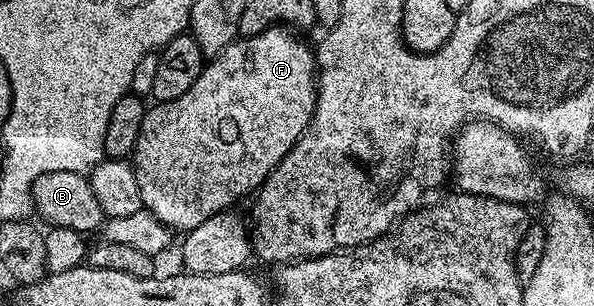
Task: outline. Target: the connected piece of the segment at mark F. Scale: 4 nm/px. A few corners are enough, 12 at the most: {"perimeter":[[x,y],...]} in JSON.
{"perimeter":[[234,39],[146,110],[142,208],[187,233],[252,196],[317,104],[314,48]]}

